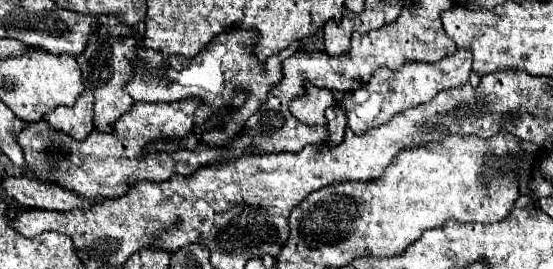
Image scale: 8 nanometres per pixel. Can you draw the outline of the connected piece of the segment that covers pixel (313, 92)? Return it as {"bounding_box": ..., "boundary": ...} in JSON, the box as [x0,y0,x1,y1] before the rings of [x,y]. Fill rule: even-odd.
{"bounding_box":[290,84,334,126],"boundary":[[[304,84],[304,94],[290,102],[290,112],[306,126],[326,126],[324,112],[334,104],[332,90]]]}

